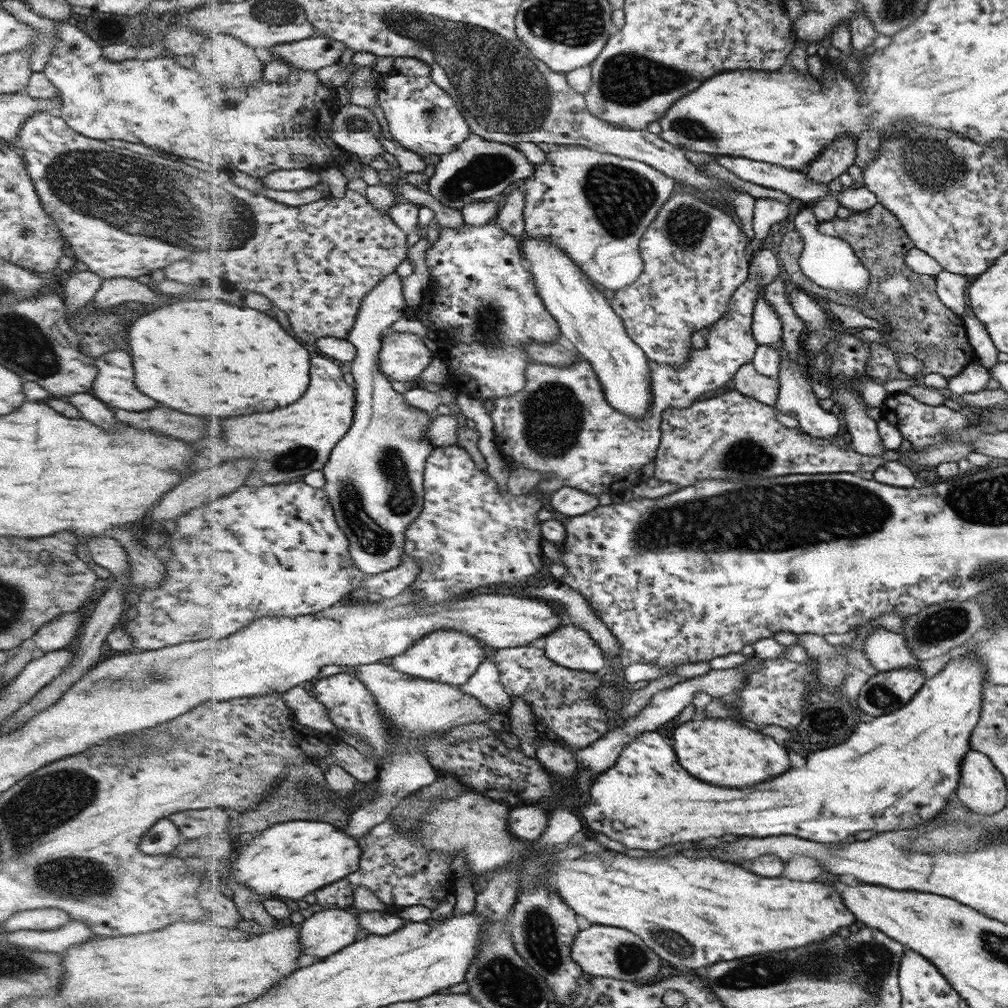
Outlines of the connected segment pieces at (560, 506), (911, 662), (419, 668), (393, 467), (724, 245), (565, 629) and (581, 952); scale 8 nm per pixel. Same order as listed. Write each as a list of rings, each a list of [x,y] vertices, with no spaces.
[[[562,487],[549,496],[550,508],[567,518],[582,516],[599,506],[596,495],[572,487]]]
[[[876,628],[867,636],[866,646],[864,654],[877,671],[886,672],[900,668],[920,670],[922,661],[912,655],[900,633]]]
[[[442,630],[420,639],[409,652],[395,657],[391,666],[414,677],[459,685],[468,682],[486,658],[486,652],[476,637],[456,630]]]
[[[398,271],[385,276],[383,282],[367,296],[354,331],[347,338],[359,350],[352,367],[358,395],[357,415],[352,430],[338,443],[336,452],[332,453],[330,464],[324,468],[327,476],[327,485],[324,489],[331,497],[339,523],[351,539],[352,556],[355,557],[356,564],[369,575],[394,570],[403,563],[407,551],[407,532],[411,524],[422,514],[427,499],[425,488],[427,462],[438,448],[431,441],[430,435],[431,426],[438,419],[438,414],[431,414],[412,406],[405,394],[397,392],[392,386],[391,378],[385,375],[381,367],[385,332],[400,318],[411,315],[402,278]]]
[[[690,193],[672,194],[671,198],[663,204],[662,210],[656,215],[651,226],[647,228],[646,234],[643,235],[642,242],[639,244],[643,257],[642,274],[631,284],[632,288],[621,288],[619,291],[615,292],[614,297],[611,300],[611,307],[615,309],[620,317],[622,317],[628,335],[630,335],[631,339],[643,349],[648,358],[650,358],[650,361],[671,367],[683,367],[683,364],[687,363],[687,360],[691,358],[692,348],[690,347],[690,338],[692,334],[698,330],[705,332],[706,329],[722,319],[723,315],[727,312],[728,304],[731,302],[731,296],[743,282],[749,278],[748,258],[744,256],[746,244],[748,244],[748,236],[736,226],[736,222],[734,222],[728,214],[724,214],[722,210],[710,206],[710,203],[706,204],[706,202],[696,200],[694,195],[691,195]]]
[[[571,621],[560,624],[560,627],[545,637],[546,646],[544,652],[555,664],[571,668],[575,671],[586,671],[591,673],[600,672],[605,668],[603,650],[599,648],[595,639],[584,629],[580,629]]]
[[[590,926],[576,936],[576,944],[572,946],[571,956],[576,958],[576,964],[584,972],[594,977],[608,977],[628,982],[650,981],[652,976],[660,972],[660,955],[655,950],[648,948],[636,934],[624,928],[610,928],[610,926]]]

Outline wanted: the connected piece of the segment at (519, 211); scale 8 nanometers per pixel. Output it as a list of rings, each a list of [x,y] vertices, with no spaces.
[[[520,188],[513,189],[502,204],[502,208],[498,209],[493,220],[504,232],[521,238],[525,236],[525,220],[523,210],[526,203],[526,191]]]

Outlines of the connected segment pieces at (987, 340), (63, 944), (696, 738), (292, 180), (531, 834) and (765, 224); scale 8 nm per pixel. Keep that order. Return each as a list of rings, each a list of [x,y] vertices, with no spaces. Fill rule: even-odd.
[[[970,309],[962,319],[967,339],[979,358],[978,362],[990,373],[990,369],[998,362],[999,350],[994,346],[985,324]]]
[[[70,919],[56,930],[19,930],[8,933],[7,941],[17,947],[40,952],[64,952],[72,944],[84,944],[94,937],[84,923]]]
[[[696,717],[676,728],[672,740],[676,752],[680,752],[680,764],[684,764],[692,776],[708,780],[708,784],[724,784],[730,788],[752,786],[784,774],[790,768],[788,750],[784,746],[728,719]]]
[[[304,168],[274,172],[262,179],[262,183],[276,190],[297,191],[322,185],[322,180],[317,170]]]
[[[524,805],[511,809],[508,825],[519,840],[536,842],[546,832],[550,822],[549,809],[534,805]]]
[[[768,198],[756,199],[753,211],[755,237],[752,244],[748,246],[748,255],[753,255],[754,249],[760,248],[765,243],[773,224],[784,222],[788,218],[788,214],[790,214],[788,204]]]

